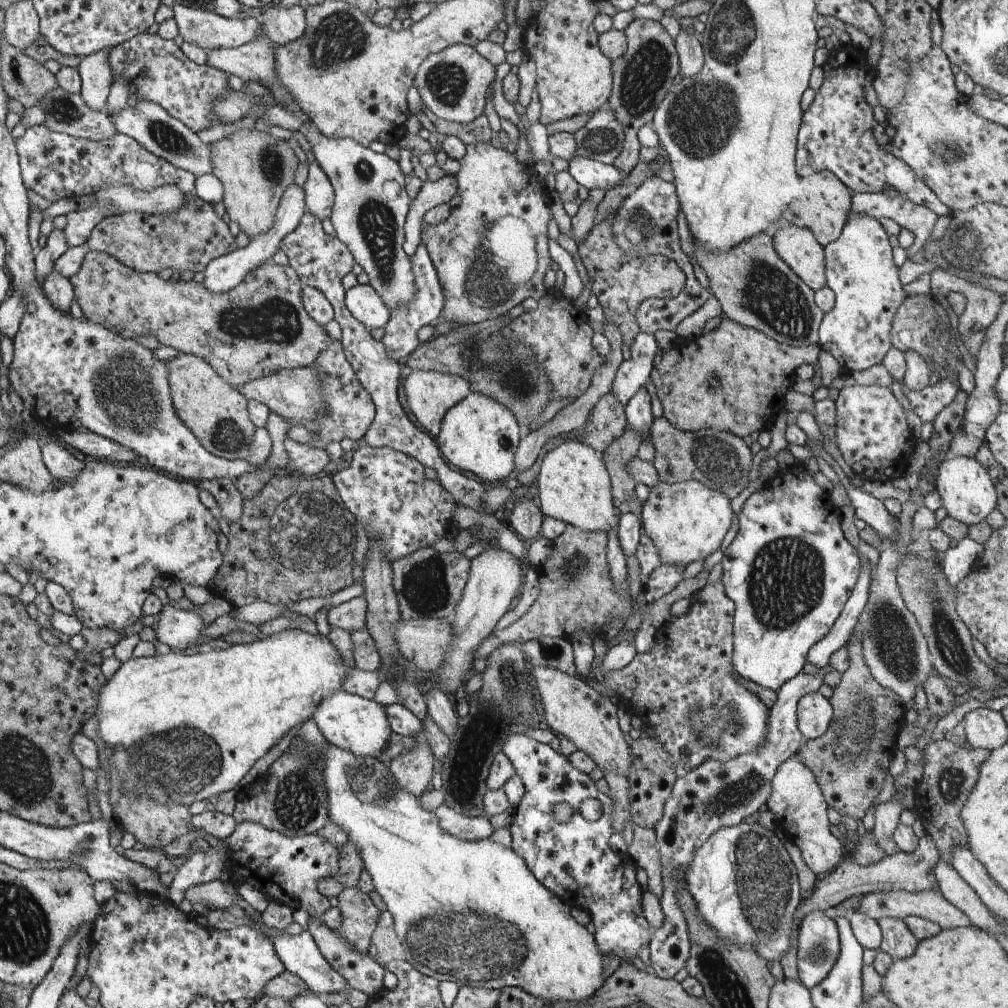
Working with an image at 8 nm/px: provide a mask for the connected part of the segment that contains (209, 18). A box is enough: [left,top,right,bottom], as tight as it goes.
[173,2,262,52]

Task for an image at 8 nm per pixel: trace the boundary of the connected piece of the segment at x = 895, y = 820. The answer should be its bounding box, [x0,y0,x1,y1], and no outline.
[872,787,914,857]

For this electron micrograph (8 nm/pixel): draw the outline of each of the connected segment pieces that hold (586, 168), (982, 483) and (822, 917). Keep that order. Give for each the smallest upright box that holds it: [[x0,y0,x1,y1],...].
[[566,156,628,191],[935,457,997,525],[794,910,841,990]]

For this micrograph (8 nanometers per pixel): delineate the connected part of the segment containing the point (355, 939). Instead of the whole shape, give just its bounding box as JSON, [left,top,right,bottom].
[337,886,381,954]

